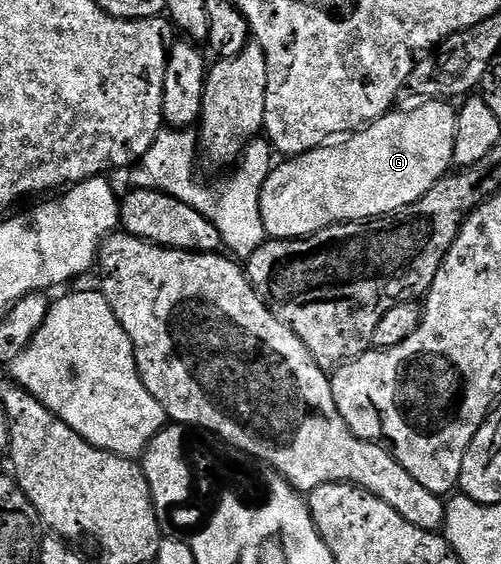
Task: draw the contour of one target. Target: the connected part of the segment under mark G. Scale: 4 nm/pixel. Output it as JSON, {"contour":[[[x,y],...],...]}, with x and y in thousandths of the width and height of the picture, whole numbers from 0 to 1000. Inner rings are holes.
{"contour":[[[896,179],[836,184],[818,199],[782,195],[687,250],[549,293],[521,339],[533,417],[555,426],[603,424],[663,399],[784,381],[844,349],[904,293],[914,202]]]}

